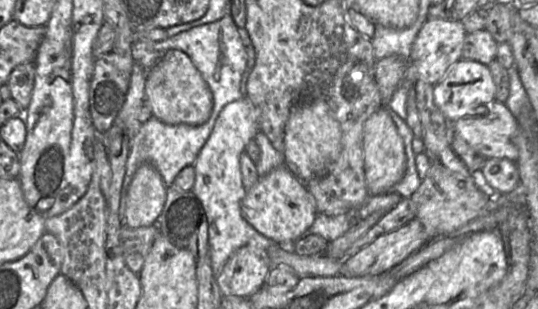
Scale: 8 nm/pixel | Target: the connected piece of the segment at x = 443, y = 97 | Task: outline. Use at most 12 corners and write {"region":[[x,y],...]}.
{"region":[[461,58],[433,88],[454,122],[496,100],[488,65]]}

